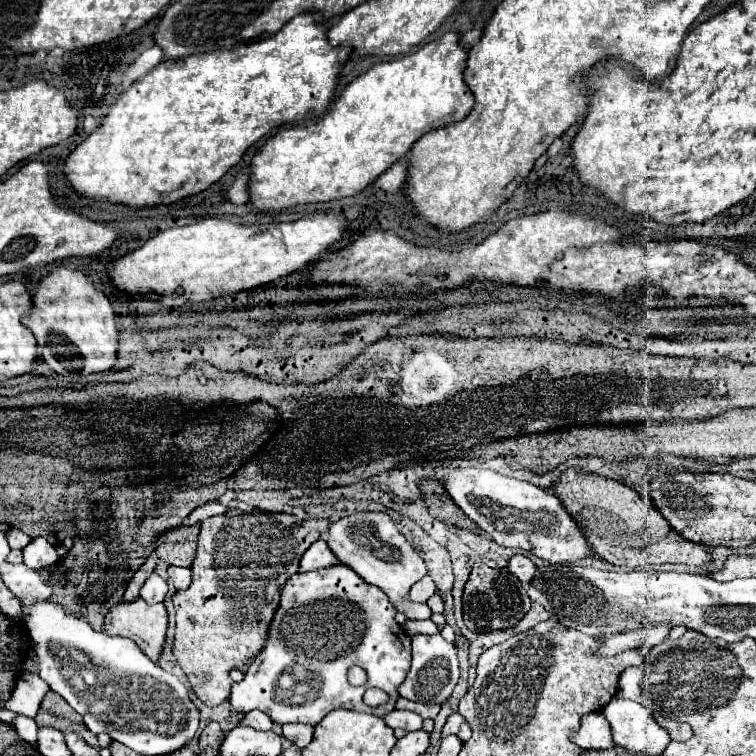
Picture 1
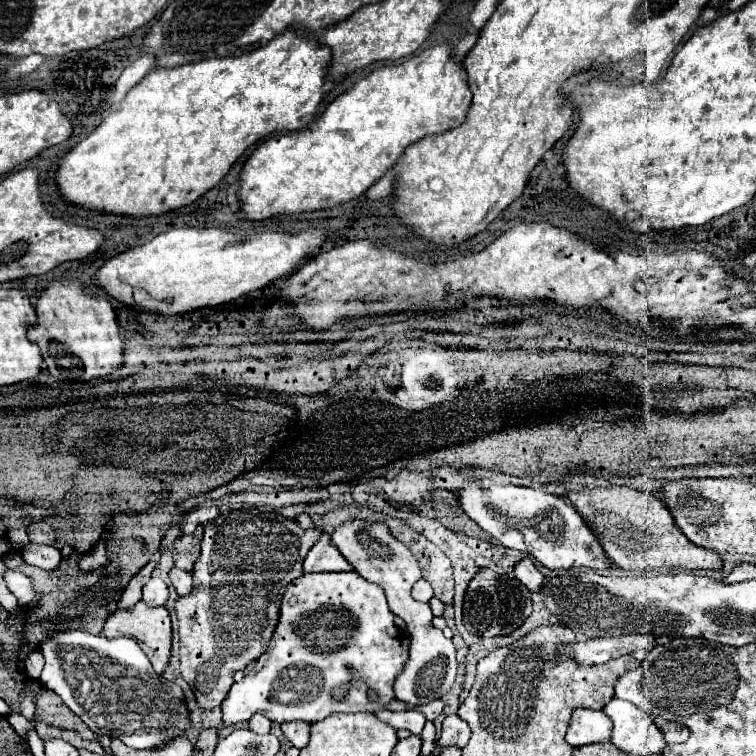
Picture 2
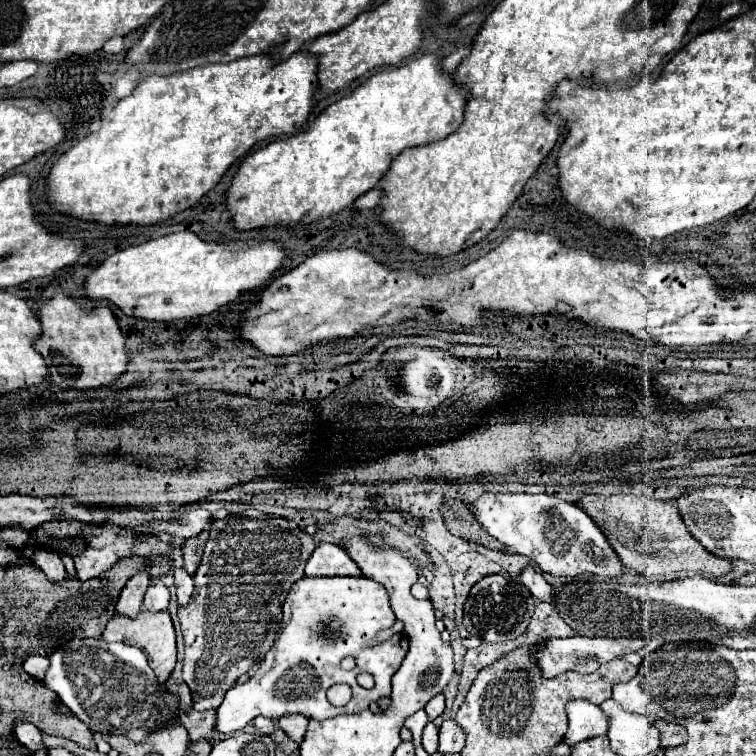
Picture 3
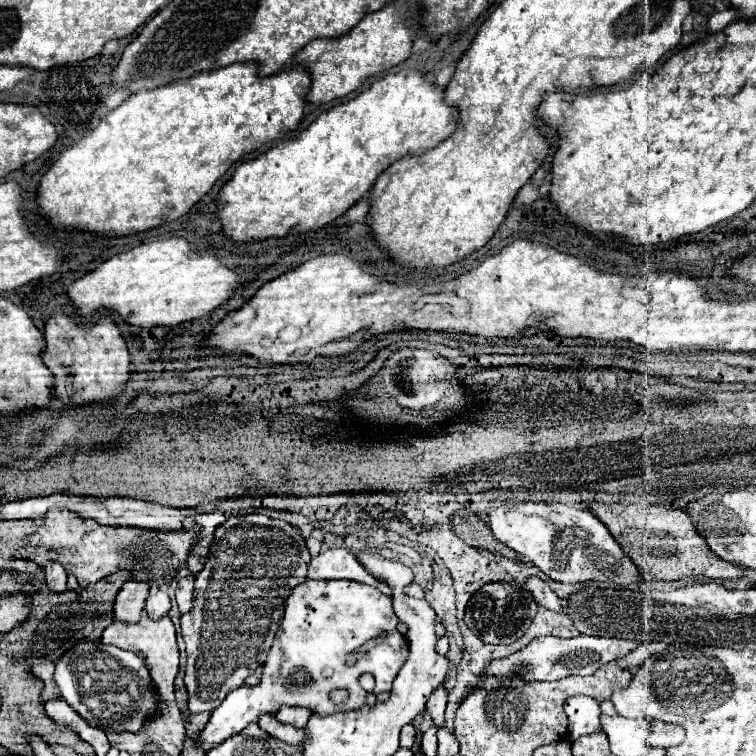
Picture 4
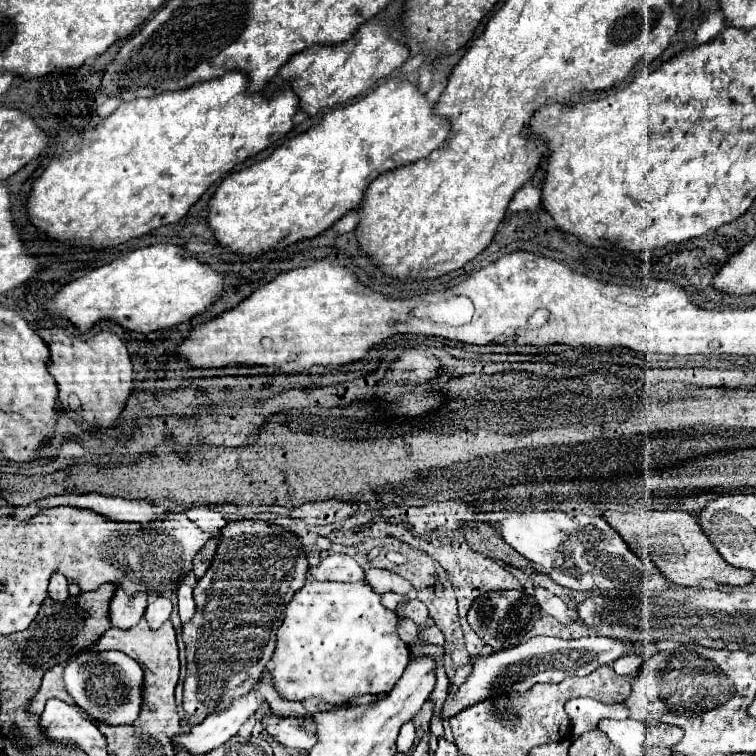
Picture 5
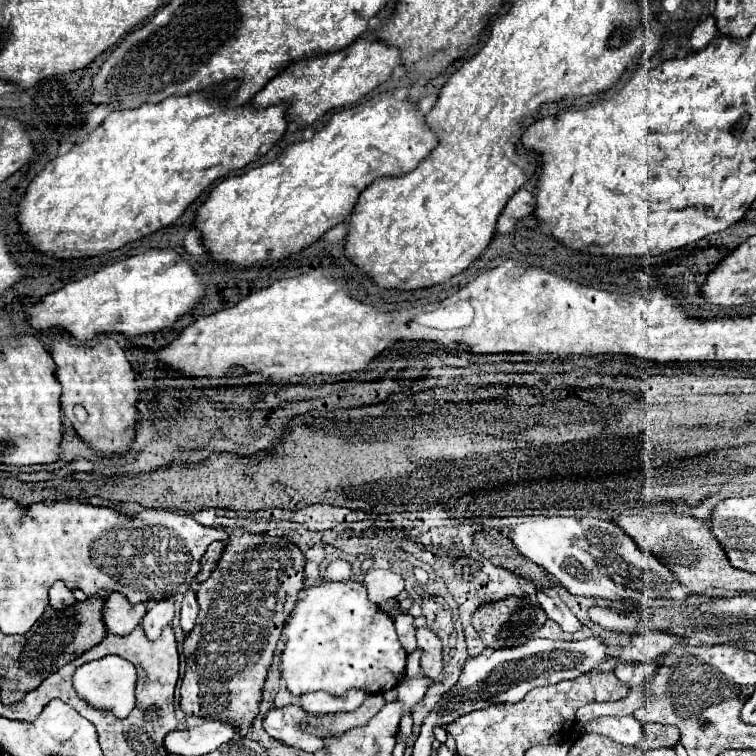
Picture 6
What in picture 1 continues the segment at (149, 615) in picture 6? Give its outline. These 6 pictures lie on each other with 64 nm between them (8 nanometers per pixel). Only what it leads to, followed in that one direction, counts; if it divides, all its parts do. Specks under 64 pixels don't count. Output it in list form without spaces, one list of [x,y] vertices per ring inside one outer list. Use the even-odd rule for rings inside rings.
[[[154,572],[154,574],[144,582],[142,592],[140,592],[140,598],[144,598],[148,604],[156,604],[156,602],[162,602],[162,600],[164,600],[166,592],[168,592],[166,580]]]

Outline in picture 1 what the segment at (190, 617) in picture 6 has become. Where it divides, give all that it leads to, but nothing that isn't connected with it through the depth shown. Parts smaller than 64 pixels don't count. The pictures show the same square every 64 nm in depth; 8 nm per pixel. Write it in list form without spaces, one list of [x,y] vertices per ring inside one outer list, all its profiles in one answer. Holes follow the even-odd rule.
[[[168,566],[168,578],[176,586],[176,590],[184,590],[184,588],[190,586],[192,570],[190,568],[180,568],[180,566]]]

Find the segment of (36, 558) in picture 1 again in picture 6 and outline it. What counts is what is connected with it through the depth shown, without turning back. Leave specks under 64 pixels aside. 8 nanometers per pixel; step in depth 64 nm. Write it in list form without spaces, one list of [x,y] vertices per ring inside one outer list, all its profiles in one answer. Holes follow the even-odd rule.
[[[64,582],[52,584],[52,588],[50,588],[50,604],[52,604],[54,608],[64,608],[64,606],[70,606],[70,604],[74,604],[74,602],[76,602],[76,600],[74,600],[72,592],[66,588]]]

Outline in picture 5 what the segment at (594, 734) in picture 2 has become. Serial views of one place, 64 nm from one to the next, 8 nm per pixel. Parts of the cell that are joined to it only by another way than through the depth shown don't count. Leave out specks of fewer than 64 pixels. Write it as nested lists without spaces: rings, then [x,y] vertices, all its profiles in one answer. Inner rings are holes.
[[[572,698],[566,704],[566,712],[572,720],[572,736],[578,738],[584,732],[596,730],[600,718],[618,718],[618,710],[626,710],[622,704],[602,704],[592,698]]]

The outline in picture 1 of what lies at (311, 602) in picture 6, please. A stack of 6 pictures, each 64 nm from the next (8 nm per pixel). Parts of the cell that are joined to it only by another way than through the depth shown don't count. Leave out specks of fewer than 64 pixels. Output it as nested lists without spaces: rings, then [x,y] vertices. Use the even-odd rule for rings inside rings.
[[[334,564],[332,568],[320,568],[312,572],[296,572],[286,580],[282,588],[280,606],[270,624],[266,646],[252,660],[244,680],[232,686],[232,706],[240,712],[258,708],[266,712],[276,724],[302,722],[316,726],[330,710],[336,708],[386,716],[394,710],[394,704],[398,700],[398,686],[404,682],[404,676],[408,674],[412,662],[410,636],[404,632],[404,628],[398,626],[394,616],[396,608],[388,600],[388,596],[380,588],[366,584],[354,570],[344,564]],[[354,664],[364,668],[368,674],[368,682],[358,688],[350,686],[350,682],[346,680],[346,672]],[[370,686],[388,692],[390,700],[380,708],[366,706],[362,702],[362,696]]]

